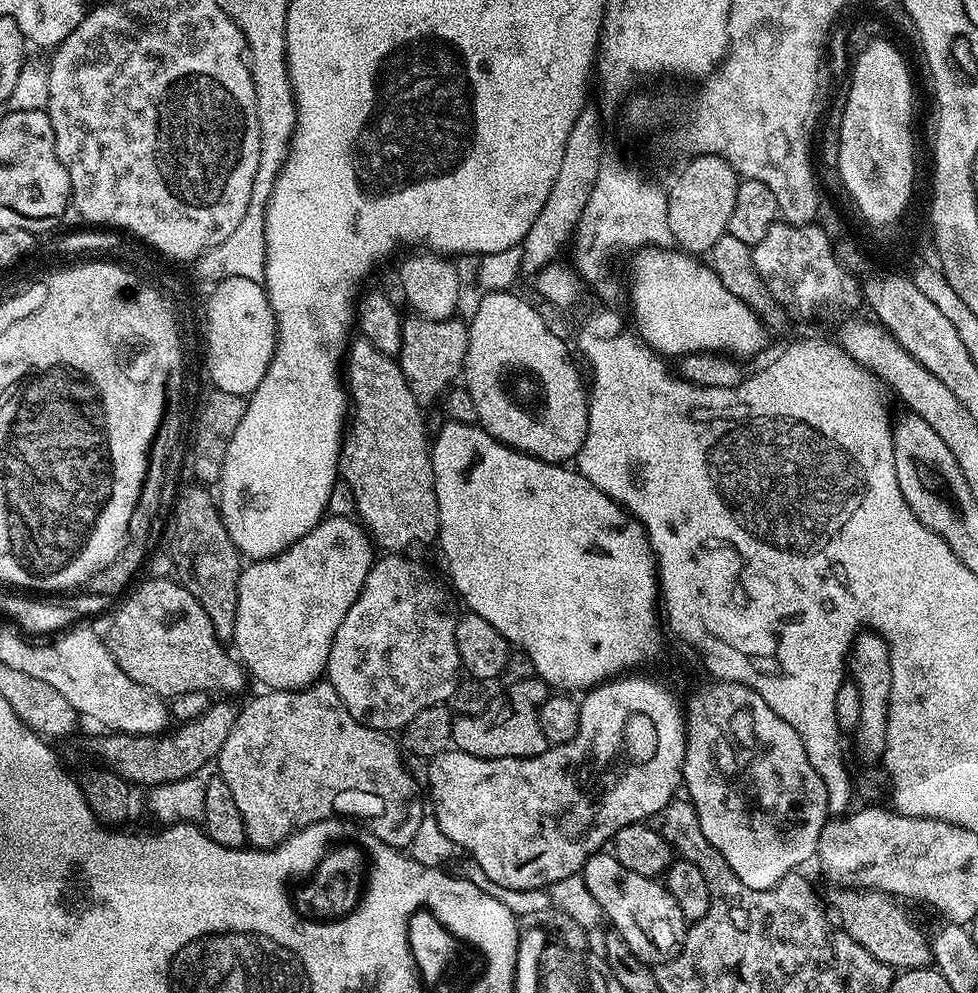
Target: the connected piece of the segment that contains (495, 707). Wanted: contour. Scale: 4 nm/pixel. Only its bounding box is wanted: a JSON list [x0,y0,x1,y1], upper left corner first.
[451,678,549,758]

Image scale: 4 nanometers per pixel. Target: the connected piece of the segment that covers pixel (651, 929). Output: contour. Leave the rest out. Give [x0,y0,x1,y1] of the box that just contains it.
[582,850,686,964]

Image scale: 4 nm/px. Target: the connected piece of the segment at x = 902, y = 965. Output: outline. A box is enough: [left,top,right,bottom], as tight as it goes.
[828,887,933,971]

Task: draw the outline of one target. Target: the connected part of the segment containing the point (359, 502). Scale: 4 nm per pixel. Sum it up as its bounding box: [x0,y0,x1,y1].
[339,338,440,552]

